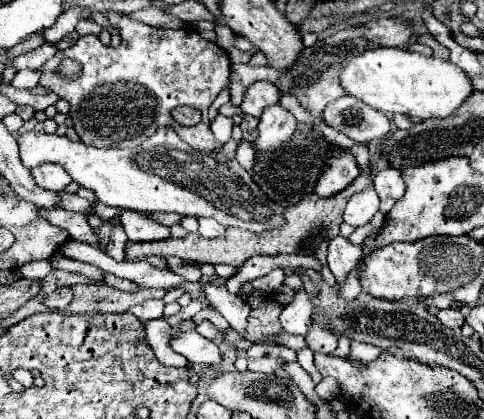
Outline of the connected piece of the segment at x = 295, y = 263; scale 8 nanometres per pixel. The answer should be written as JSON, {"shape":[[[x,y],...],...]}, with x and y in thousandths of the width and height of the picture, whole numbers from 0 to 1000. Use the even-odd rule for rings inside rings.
{"shape":[[[525,611],[479,663],[467,668],[467,687],[471,687],[471,697],[492,702],[492,692],[504,673],[550,659],[566,640],[587,640],[591,644],[591,640],[616,640],[616,635],[645,640],[653,649],[665,644],[665,630],[653,611]]]}

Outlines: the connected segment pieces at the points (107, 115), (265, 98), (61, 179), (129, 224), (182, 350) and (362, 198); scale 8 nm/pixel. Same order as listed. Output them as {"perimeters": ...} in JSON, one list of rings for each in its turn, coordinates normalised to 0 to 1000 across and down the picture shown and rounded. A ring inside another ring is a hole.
{"perimeters":[[[[219,29],[219,43],[227,48],[231,67],[248,67],[252,105],[244,115],[215,110],[202,86],[169,86],[149,115],[124,119],[107,143],[99,143],[87,158],[87,191],[83,205],[116,220],[124,234],[136,234],[145,243],[145,282],[153,291],[153,305],[174,344],[190,344],[202,353],[281,353],[302,329],[310,329],[326,301],[351,296],[372,329],[393,344],[405,358],[455,358],[459,344],[442,329],[434,310],[430,286],[430,258],[442,243],[442,234],[455,224],[463,205],[471,205],[475,181],[475,138],[471,129],[446,110],[442,100],[421,95],[401,67],[372,67],[372,72],[339,72],[322,62],[306,62],[281,48],[269,48],[256,33],[244,29]],[[132,138],[157,143],[169,167],[157,191],[132,186],[120,177],[120,158]],[[364,253],[397,253],[417,267],[417,286],[405,301],[380,305],[355,282],[355,263]]],[[[525,196],[508,224],[504,224],[504,243],[496,248],[504,272],[529,277],[537,282],[550,253],[562,253],[579,239],[579,215],[562,200],[562,196]]],[[[87,391],[83,401],[66,406],[66,420],[83,449],[112,458],[124,458],[132,444],[149,434],[140,411],[132,411],[132,401],[124,401],[120,391]]],[[[252,501],[248,525],[260,549],[264,573],[273,573],[273,578],[318,578],[318,573],[351,568],[351,539],[326,535],[302,506]]],[[[397,788],[397,792],[376,792],[368,807],[360,807],[360,811],[351,816],[351,826],[355,826],[360,840],[384,850],[393,869],[438,874],[438,869],[459,864],[459,840],[455,840],[455,831],[450,831],[438,811],[413,802],[405,788]]],[[[756,449],[719,477],[715,501],[711,501],[711,530],[719,530],[731,544],[752,539],[781,506],[781,492],[785,492],[785,473],[781,473],[777,453]]]]}

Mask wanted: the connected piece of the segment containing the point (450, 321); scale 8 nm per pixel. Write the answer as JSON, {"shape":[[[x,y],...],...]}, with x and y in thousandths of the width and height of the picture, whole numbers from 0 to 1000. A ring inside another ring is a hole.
{"shape":[[[946,735],[909,740],[909,745],[905,745],[905,759],[913,764],[913,773],[917,773],[921,783],[934,783],[934,788],[942,788],[942,783],[950,783],[950,778],[959,773],[959,754],[955,754],[955,745],[950,745]]]}

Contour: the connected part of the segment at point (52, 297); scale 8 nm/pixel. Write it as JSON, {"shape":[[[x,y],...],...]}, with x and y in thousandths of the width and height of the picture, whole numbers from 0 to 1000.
{"shape":[[[128,685],[128,690],[116,690],[112,699],[101,702],[91,711],[91,726],[103,735],[103,740],[132,740],[140,726],[153,711],[147,685]]]}

